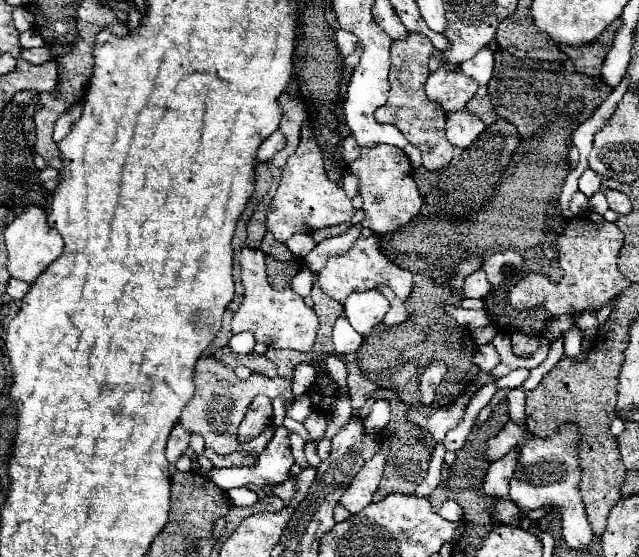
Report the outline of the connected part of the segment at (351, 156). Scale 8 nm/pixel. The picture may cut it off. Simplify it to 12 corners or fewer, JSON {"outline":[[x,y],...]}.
{"outline":[[352,136],[344,140],[344,160],[350,164],[360,156]]}

